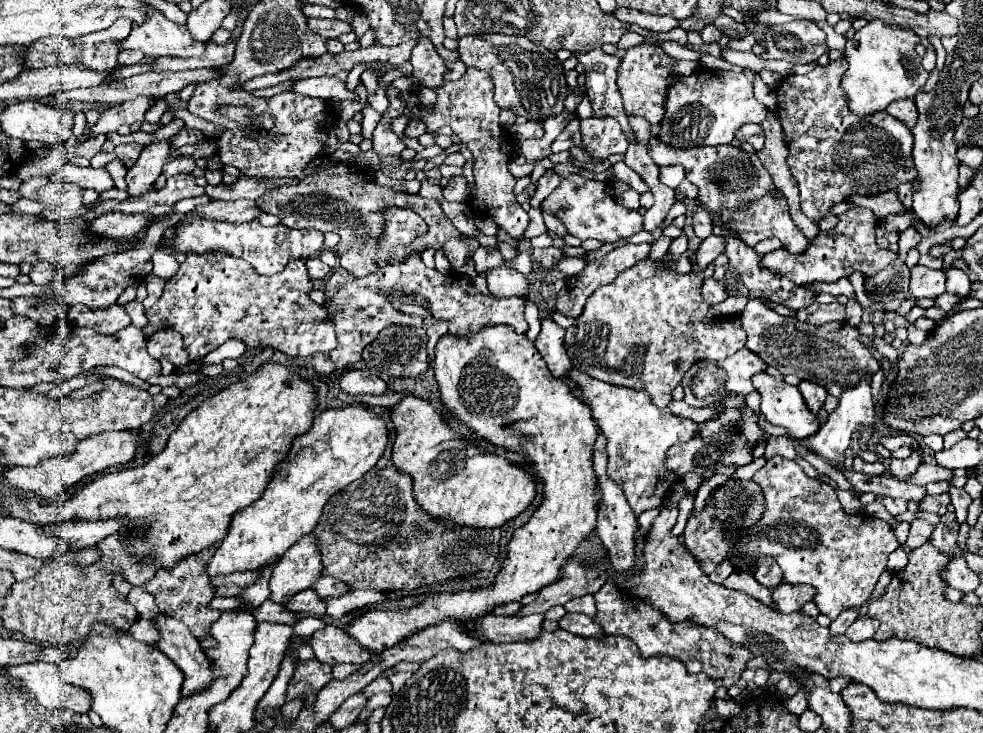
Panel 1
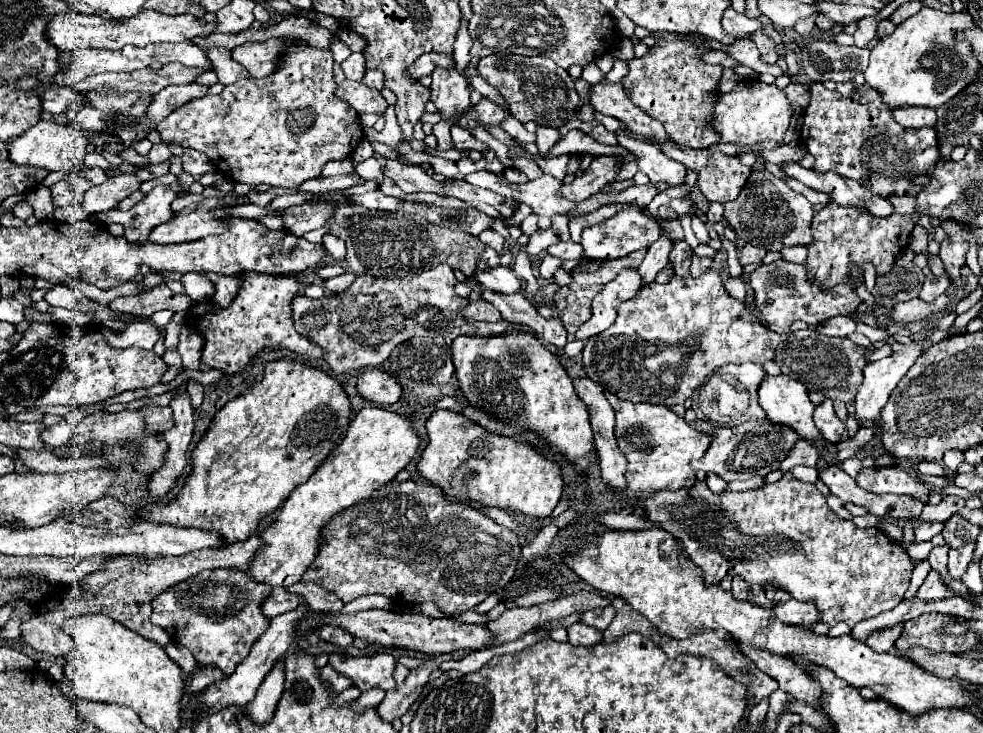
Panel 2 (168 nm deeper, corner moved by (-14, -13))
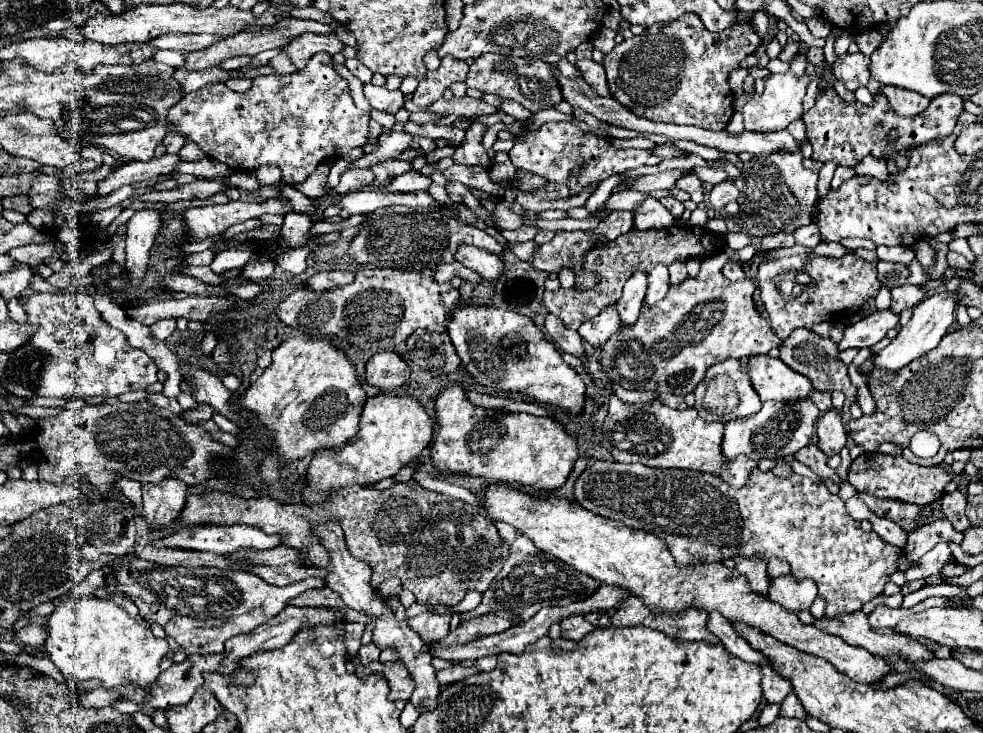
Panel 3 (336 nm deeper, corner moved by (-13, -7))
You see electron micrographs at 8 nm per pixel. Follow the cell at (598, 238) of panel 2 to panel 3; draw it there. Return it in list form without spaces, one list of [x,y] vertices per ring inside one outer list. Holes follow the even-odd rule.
[[[645,199],[643,205],[635,211],[635,227],[637,229],[665,229],[675,223],[675,217],[657,201]]]

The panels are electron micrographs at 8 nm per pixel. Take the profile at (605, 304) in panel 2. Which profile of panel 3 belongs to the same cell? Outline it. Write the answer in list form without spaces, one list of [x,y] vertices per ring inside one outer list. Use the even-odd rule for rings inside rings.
[[[611,305],[609,309],[603,309],[601,315],[585,321],[579,329],[579,335],[583,341],[587,341],[593,349],[601,349],[607,339],[619,329],[619,321],[617,321],[617,309],[615,305]]]

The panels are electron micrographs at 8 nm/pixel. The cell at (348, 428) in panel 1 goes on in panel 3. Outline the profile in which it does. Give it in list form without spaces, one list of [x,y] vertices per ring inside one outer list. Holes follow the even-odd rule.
[[[389,393],[369,397],[361,413],[357,435],[343,447],[321,449],[315,453],[309,465],[309,483],[303,491],[305,505],[321,505],[321,501],[329,501],[329,493],[343,485],[365,485],[393,477],[401,467],[409,465],[431,443],[431,439],[433,419],[417,399]]]

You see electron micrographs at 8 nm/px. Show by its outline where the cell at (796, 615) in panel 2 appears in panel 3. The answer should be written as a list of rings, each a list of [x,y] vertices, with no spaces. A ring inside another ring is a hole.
[[[785,575],[769,583],[769,599],[793,613],[809,609],[815,597],[817,597],[817,585],[813,585],[813,581],[809,579],[795,581],[793,575]]]

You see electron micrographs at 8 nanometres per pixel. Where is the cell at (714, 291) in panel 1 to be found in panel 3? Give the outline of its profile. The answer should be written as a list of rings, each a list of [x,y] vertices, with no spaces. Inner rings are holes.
[[[729,259],[729,261],[723,265],[721,273],[723,273],[723,275],[729,279],[729,281],[739,281],[741,277],[745,277],[743,267],[741,267],[737,261],[733,261],[733,259]]]

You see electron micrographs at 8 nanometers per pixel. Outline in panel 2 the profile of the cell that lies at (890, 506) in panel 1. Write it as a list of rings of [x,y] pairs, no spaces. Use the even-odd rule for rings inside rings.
[[[914,517],[914,539],[916,541],[930,541],[940,531],[942,531],[940,521],[924,521],[920,517]]]

